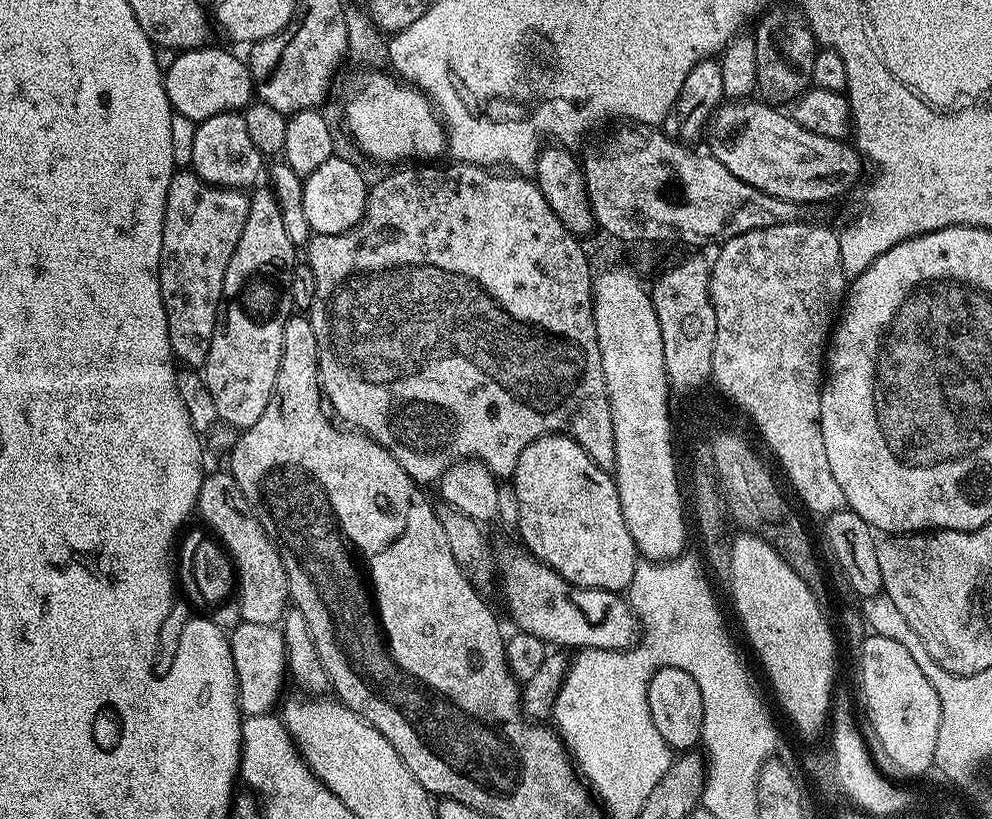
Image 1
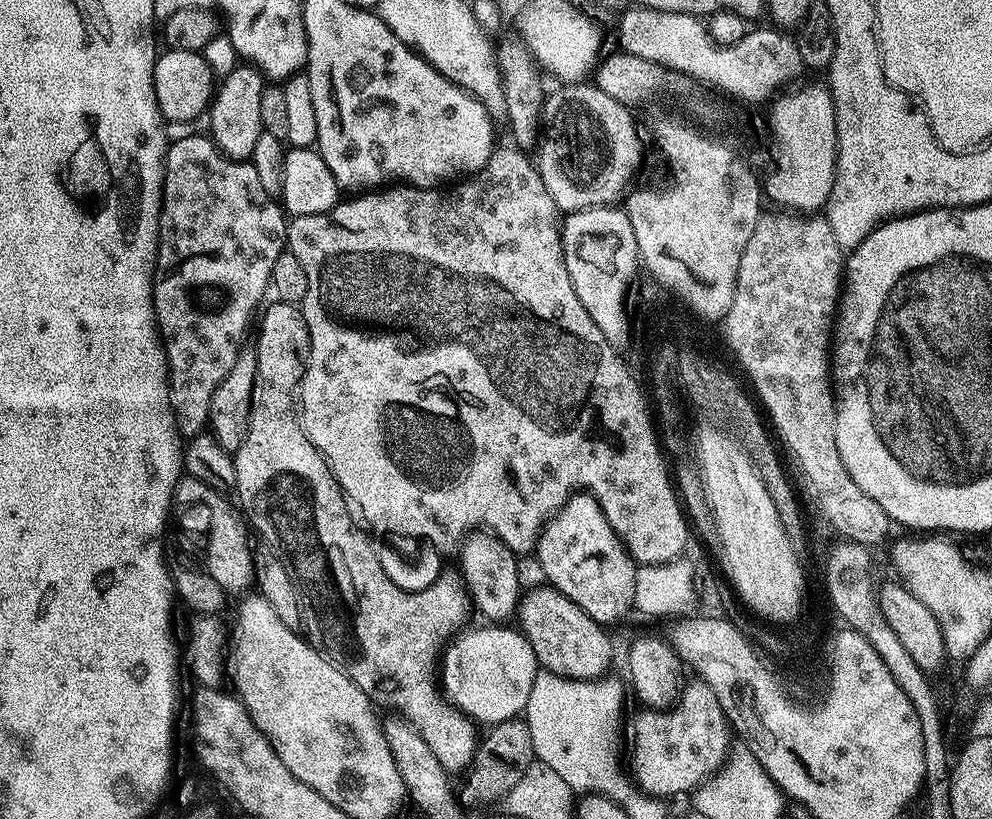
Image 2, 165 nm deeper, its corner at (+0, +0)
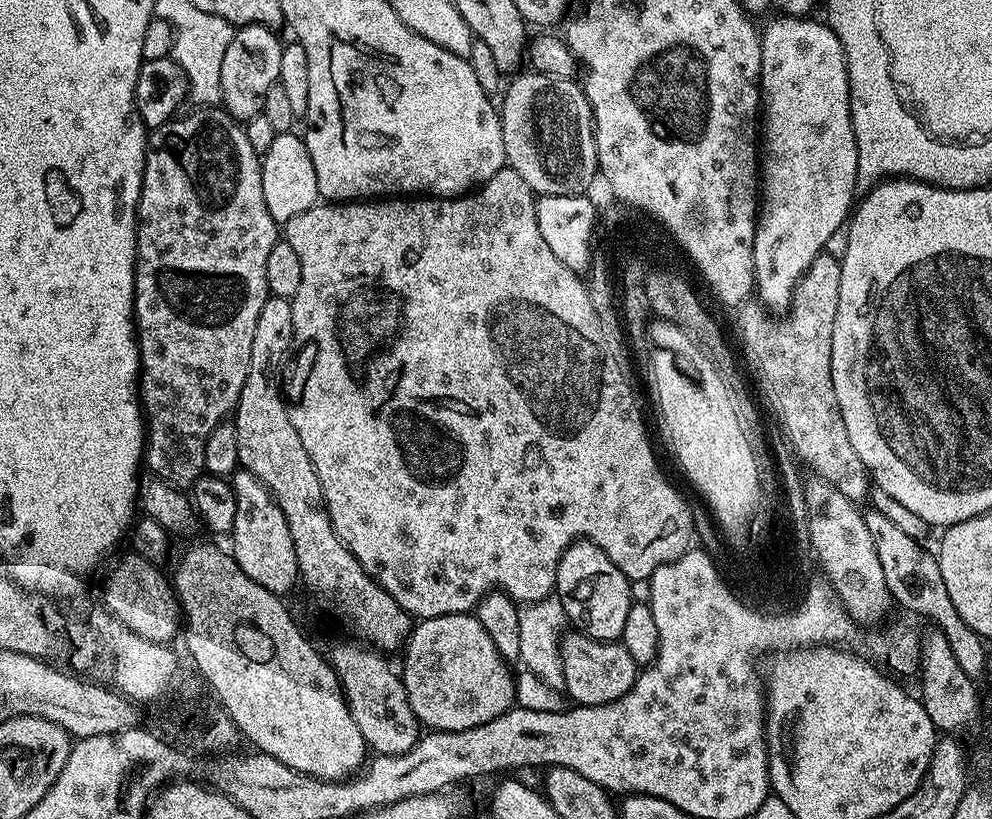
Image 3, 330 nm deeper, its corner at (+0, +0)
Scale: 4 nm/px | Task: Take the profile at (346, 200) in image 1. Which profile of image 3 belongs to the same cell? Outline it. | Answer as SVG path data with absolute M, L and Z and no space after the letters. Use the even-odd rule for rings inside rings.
M295 131L278 132L274 142L270 142L270 150L262 153L260 162L262 170L262 195L266 198L266 210L270 210L270 218L283 222L294 218L294 214L302 214L306 210L315 208L321 199L318 190L318 174L314 174L314 162L310 162L310 150L306 150L303 135Z

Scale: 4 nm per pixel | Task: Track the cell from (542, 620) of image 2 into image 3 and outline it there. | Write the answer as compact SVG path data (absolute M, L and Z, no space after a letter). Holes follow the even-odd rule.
M569 631L561 639L562 674L564 675L565 693L573 696L577 705L609 704L633 686L638 675L638 666L634 658L624 649L623 644L610 640L595 640L582 632Z

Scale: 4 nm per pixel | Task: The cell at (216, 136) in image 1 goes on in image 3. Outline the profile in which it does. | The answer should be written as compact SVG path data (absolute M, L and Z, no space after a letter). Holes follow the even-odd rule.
M245 24L232 34L230 46L222 57L222 94L220 99L225 112L237 122L247 122L261 115L266 102L266 90L280 79L278 69L282 66L284 44L273 29L265 24Z

